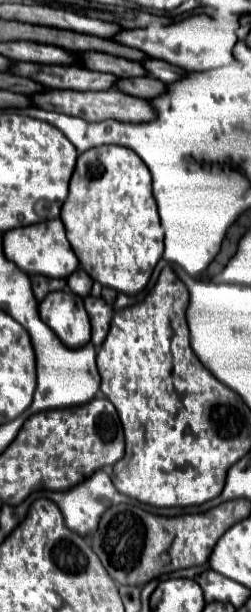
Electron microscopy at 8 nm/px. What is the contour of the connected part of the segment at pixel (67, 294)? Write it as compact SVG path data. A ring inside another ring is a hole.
M69 289L49 293L39 305L41 319L69 347L81 347L91 341L91 325L83 299Z

